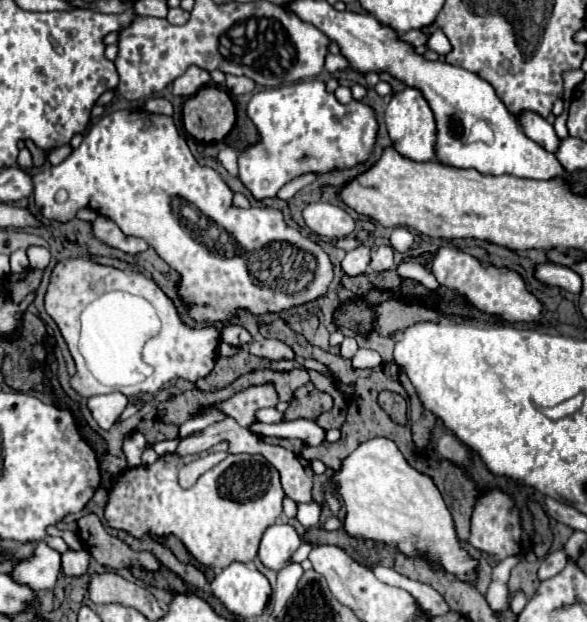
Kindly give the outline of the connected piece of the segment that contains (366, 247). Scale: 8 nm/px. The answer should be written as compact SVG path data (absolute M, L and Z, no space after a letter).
M362 239L362 243L358 247L354 247L352 251L346 251L346 257L342 259L342 269L350 277L366 273L368 265L370 265L370 255L372 255L370 239Z

